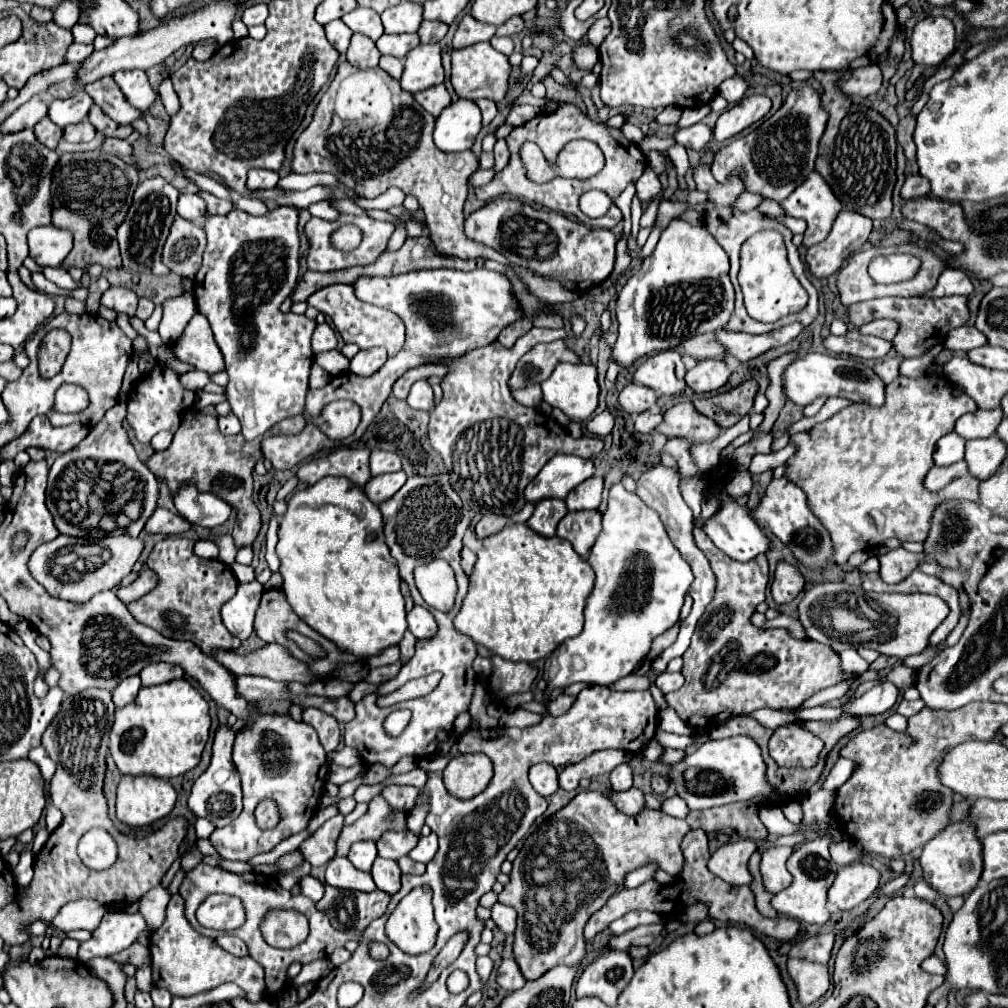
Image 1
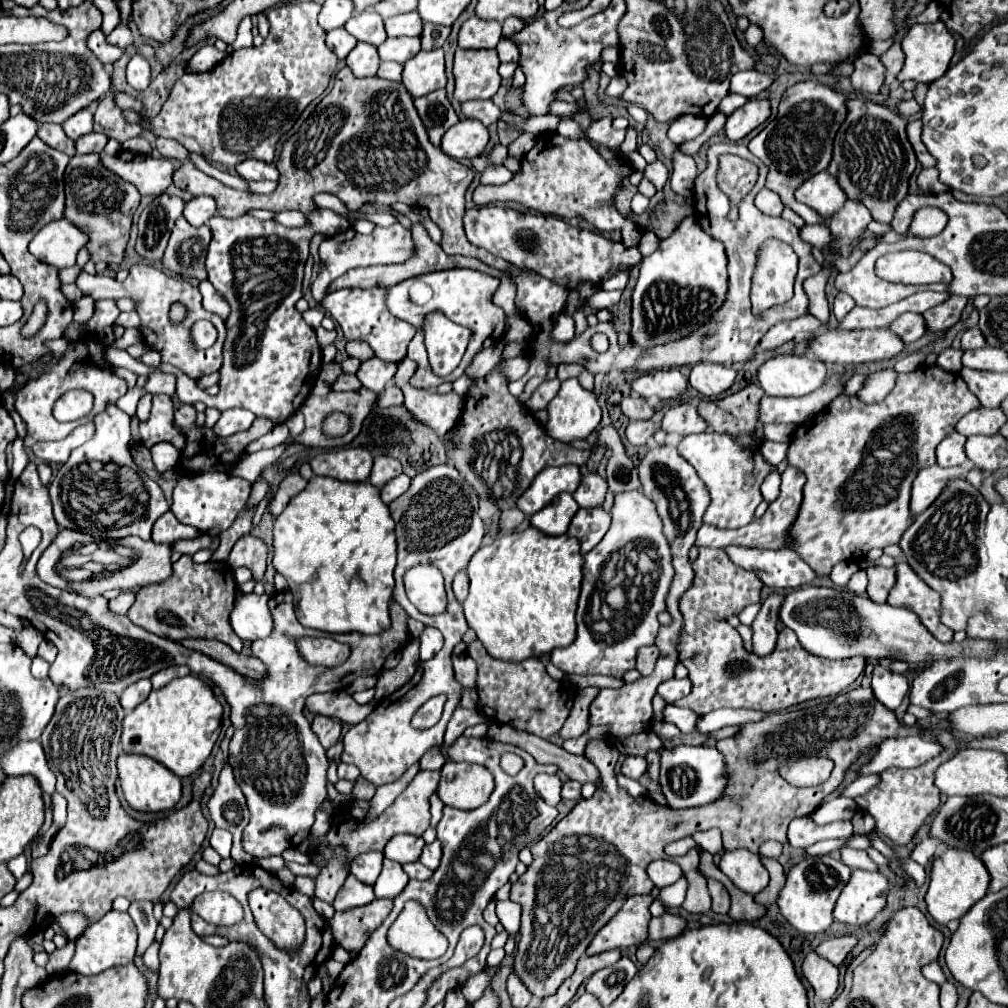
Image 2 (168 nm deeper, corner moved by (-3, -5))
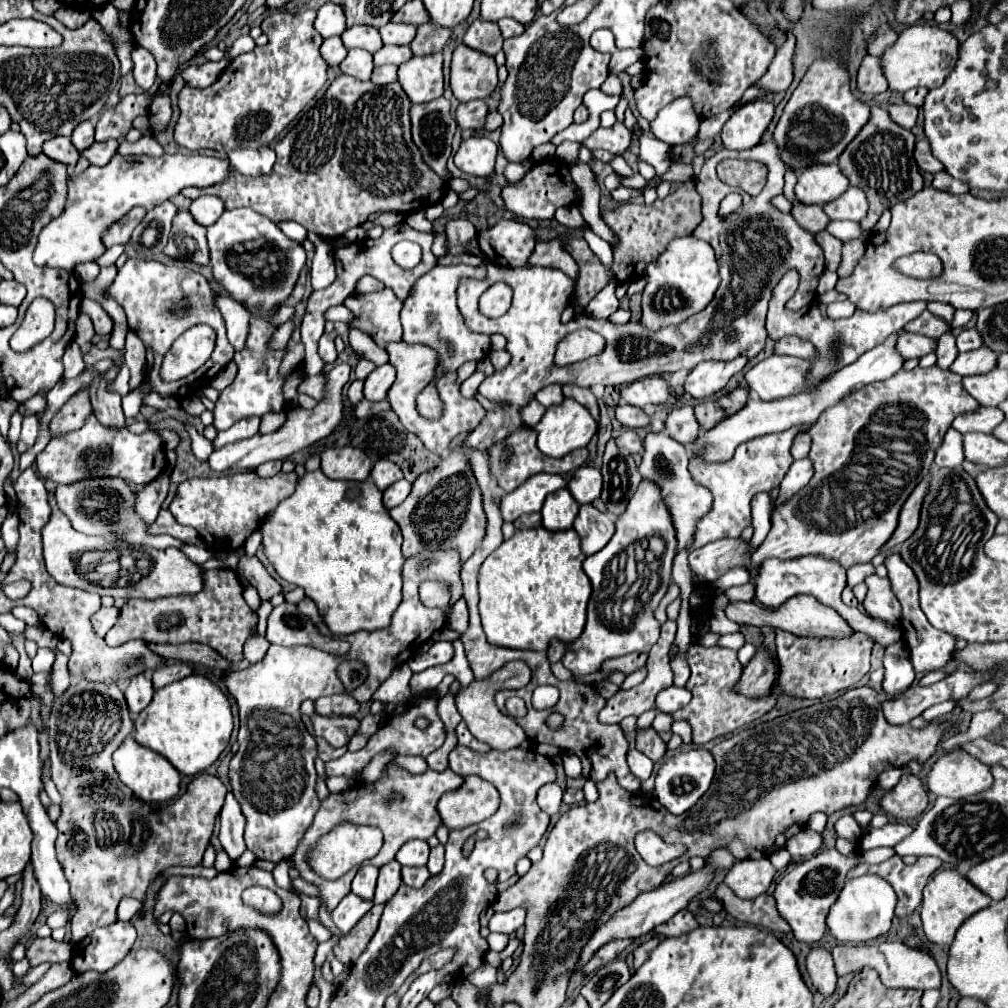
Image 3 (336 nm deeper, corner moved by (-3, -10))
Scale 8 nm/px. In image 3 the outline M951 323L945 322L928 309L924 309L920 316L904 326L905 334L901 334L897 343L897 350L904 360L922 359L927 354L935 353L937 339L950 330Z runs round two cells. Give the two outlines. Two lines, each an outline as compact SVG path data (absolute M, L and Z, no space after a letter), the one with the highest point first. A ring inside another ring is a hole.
M924 309L920 316L912 319L911 322L908 322L907 326L904 326L904 331L939 339L950 330L950 327L951 323L937 318L928 309Z
M905 332L901 334L897 343L897 350L904 360L922 359L927 354L935 353L937 339L921 336L920 334Z

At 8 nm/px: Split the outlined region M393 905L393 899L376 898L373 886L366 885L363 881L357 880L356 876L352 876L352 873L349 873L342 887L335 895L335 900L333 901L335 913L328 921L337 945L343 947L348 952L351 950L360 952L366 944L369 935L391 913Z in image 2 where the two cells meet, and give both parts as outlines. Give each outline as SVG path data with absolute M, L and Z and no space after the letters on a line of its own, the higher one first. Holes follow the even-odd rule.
M349 873L342 887L338 890L333 901L335 912L344 912L360 906L369 905L376 898L374 888L357 880L356 876Z
M375 898L369 905L335 912L328 924L337 945L348 952L360 952L369 935L391 913L393 905L393 899Z

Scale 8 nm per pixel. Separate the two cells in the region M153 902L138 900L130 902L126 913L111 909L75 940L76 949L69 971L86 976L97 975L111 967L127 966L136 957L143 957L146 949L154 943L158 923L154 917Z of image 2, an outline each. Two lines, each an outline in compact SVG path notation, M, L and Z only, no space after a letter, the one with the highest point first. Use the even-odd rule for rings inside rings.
M148 900L130 902L129 909L127 909L137 930L136 957L143 957L146 949L154 943L158 923L152 910L153 902Z
M111 909L75 940L76 949L69 971L86 976L97 975L111 967L127 966L135 958L137 930L128 912Z

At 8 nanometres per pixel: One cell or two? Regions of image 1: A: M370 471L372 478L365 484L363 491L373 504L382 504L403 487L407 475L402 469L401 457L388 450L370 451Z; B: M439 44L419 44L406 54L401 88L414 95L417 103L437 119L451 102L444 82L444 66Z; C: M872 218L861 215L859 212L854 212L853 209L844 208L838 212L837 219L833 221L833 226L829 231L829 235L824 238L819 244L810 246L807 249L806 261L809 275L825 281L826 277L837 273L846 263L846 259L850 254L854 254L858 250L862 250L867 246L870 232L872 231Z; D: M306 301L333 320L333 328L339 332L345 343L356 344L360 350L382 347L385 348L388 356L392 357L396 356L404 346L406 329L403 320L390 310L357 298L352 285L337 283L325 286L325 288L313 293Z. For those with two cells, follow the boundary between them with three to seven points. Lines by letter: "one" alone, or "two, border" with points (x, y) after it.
A: two, border (401, 469), (380, 473), (372, 477)
B: two, border (440, 84), (426, 87), (413, 94)
C: one
D: one

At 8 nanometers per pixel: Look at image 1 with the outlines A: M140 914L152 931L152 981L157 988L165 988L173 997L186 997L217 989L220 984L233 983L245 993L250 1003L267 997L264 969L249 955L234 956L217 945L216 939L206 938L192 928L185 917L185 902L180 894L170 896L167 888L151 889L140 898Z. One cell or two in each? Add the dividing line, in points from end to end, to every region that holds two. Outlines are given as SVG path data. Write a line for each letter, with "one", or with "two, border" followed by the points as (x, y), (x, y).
A: two, border (170, 896), (165, 908), (162, 924), (152, 931)

